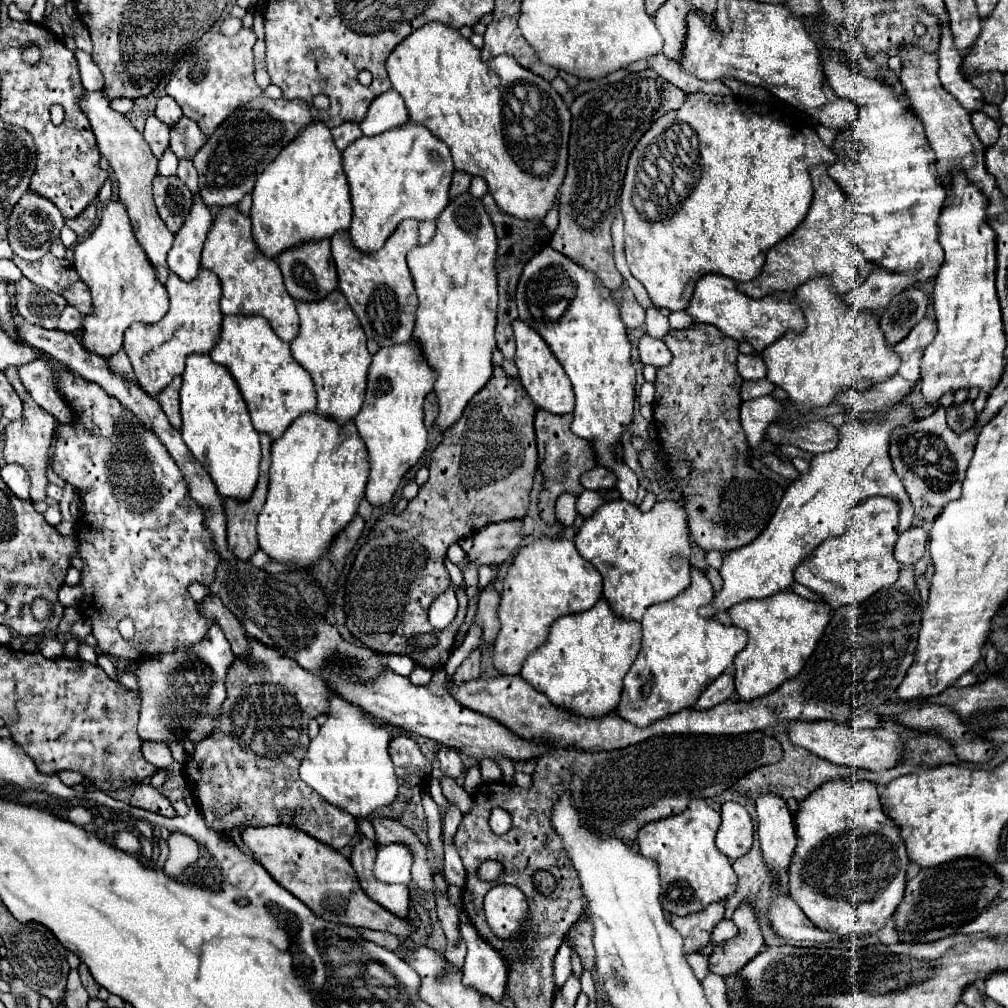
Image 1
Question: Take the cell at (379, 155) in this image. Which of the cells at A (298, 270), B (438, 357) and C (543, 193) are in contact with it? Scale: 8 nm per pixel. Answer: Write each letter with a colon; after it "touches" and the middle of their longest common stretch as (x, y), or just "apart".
A: apart
B: touches (443, 209)
C: touches (437, 138)

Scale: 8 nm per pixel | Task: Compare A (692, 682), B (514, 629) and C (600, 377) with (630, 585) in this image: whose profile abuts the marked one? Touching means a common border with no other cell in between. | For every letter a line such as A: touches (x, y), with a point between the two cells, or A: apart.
A: touches (670, 598)
B: touches (592, 565)
C: touches (626, 500)

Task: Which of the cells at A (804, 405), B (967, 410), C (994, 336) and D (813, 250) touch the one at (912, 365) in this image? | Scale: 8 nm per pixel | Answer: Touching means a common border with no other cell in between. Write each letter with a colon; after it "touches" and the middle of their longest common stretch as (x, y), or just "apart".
A: touches (899, 356)
B: apart
C: touches (924, 348)
D: apart

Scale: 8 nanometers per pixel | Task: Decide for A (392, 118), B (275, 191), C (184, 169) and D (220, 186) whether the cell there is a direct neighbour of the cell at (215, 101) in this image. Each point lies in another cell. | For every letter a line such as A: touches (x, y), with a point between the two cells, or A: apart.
A: apart
B: apart
C: apart
D: touches (232, 112)

